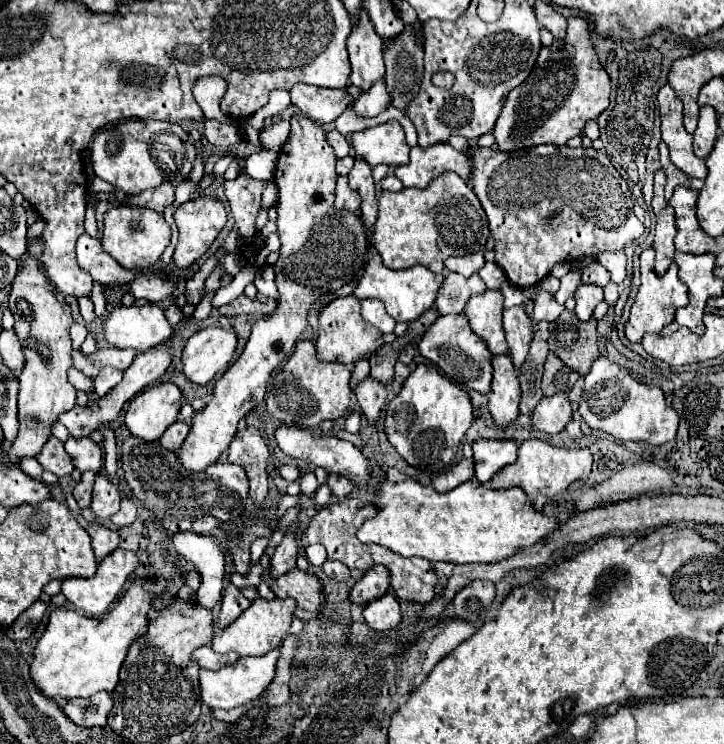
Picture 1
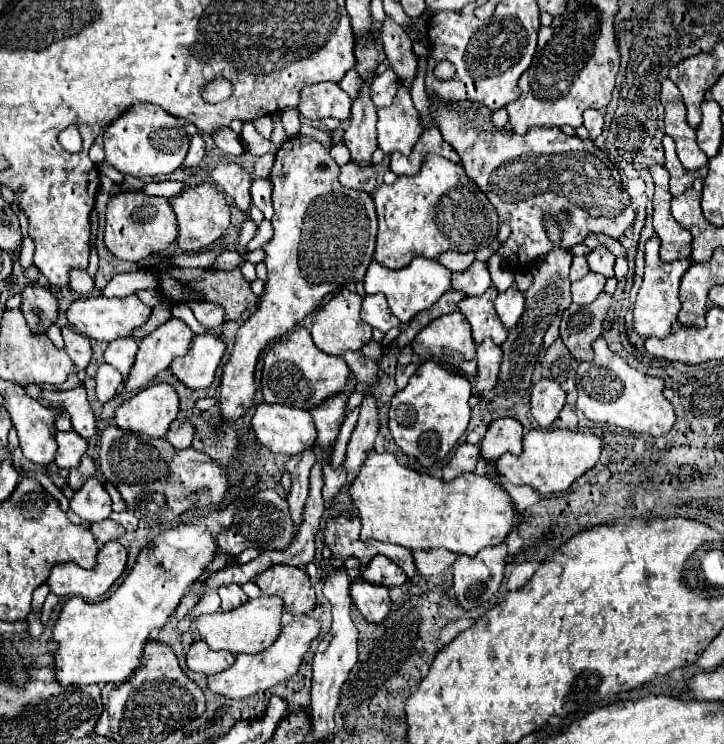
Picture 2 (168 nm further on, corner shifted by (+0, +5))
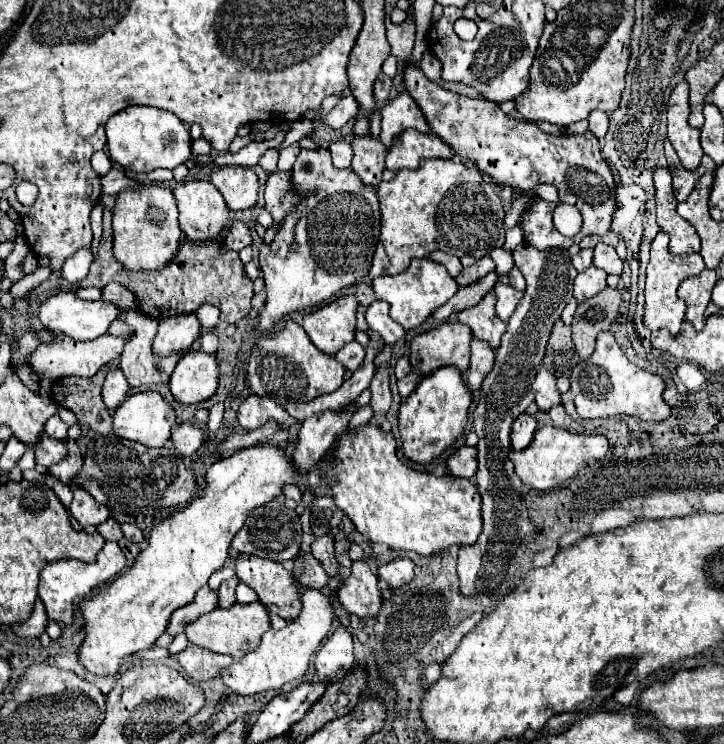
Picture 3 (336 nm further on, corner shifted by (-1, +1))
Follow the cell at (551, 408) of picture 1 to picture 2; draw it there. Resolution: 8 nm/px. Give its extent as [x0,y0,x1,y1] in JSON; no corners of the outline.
[531,378,565,428]

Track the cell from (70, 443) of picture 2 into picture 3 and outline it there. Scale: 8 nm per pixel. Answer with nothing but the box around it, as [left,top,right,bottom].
[34,436,68,468]

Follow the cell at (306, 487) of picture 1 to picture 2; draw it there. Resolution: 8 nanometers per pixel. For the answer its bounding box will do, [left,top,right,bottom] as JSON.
[323,464,347,510]

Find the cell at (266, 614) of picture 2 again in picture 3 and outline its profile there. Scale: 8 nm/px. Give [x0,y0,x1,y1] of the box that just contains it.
[184,600,270,660]

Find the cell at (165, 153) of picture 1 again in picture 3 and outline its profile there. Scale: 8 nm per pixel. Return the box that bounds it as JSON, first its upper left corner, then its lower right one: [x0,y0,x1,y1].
[106,106,190,172]

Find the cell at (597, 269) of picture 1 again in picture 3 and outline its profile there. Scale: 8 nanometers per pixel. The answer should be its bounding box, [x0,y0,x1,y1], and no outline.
[594,242,622,274]

